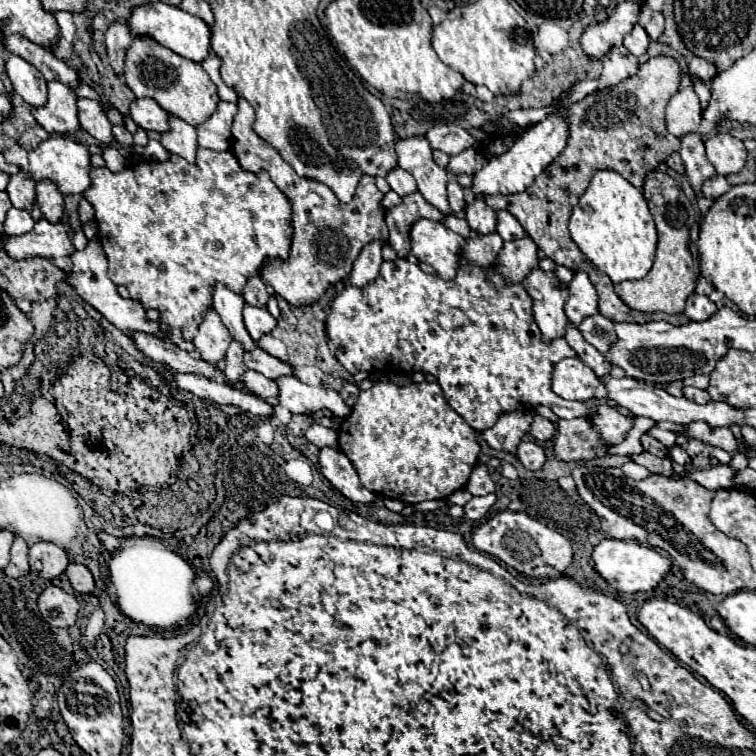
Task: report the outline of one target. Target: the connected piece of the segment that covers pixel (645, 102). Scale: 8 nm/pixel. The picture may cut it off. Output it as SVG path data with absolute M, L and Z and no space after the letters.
M654 56L640 64L636 76L622 80L616 86L588 94L584 100L570 106L570 138L564 152L534 180L530 188L518 194L494 194L484 196L486 204L494 210L508 210L524 226L524 230L534 238L538 248L552 258L556 264L568 266L572 270L582 270L590 276L598 290L600 314L614 322L636 322L646 324L652 320L664 320L674 326L688 324L684 314L646 314L624 306L616 296L612 280L598 270L576 246L568 234L568 220L572 208L578 204L580 196L586 192L592 174L596 170L616 170L630 184L642 188L648 172L656 170L672 152L680 150L680 140L666 130L664 108L668 100L678 92L682 82L682 70L672 56Z

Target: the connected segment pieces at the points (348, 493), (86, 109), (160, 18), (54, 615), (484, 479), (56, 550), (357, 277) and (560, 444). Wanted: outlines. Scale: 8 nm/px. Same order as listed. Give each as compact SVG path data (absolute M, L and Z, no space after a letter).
M326 446L320 450L320 470L328 478L328 482L336 490L340 490L346 498L350 498L352 502L368 504L376 498L374 492L366 490L360 484L356 466L350 462L350 458L346 454L342 454L340 448L328 448Z
M88 98L78 100L78 120L80 120L80 126L88 134L92 134L96 140L100 140L104 144L114 140L110 120L96 100L88 100Z
M156 2L156 4L146 4L146 6L140 6L140 8L134 8L128 24L130 24L130 30L132 30L134 36L150 36L156 42L160 42L162 46L170 48L172 52L176 52L176 54L180 54L188 60L202 62L202 60L208 58L210 36L212 36L208 24L204 20L176 8L176 6Z
M52 584L40 592L38 606L42 608L42 616L46 616L46 622L58 628L72 626L80 610L80 604L74 594L68 594L62 588Z
M476 464L476 466L474 466L466 488L468 488L474 496L486 496L486 494L490 494L490 492L496 492L496 486L494 486L492 478L488 476L488 470L486 470L484 464Z
M36 542L34 546L30 546L28 558L30 558L30 572L36 572L46 580L60 576L70 562L66 550L52 542Z
M372 240L362 248L362 252L350 272L350 278L348 278L348 282L352 286L366 286L378 276L378 270L382 264L382 254L380 254L382 244L384 244L382 240Z
M588 418L558 420L558 428L552 442L556 458L564 462L592 460L598 456L606 456L606 446L598 438L598 432L590 426Z

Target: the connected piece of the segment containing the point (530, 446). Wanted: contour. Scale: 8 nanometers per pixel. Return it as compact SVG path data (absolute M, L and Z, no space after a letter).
M522 440L518 444L518 450L516 450L516 456L520 460L520 464L526 468L526 470L540 470L546 462L546 456L544 456L544 450L534 442L534 440Z

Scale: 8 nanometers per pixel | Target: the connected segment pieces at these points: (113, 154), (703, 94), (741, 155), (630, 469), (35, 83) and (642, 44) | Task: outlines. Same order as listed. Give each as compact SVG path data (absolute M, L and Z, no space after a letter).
M104 148L102 158L106 160L106 168L112 170L112 172L122 172L126 168L126 164L128 164L126 158L122 156L122 152L116 150L116 148Z
M694 80L694 90L696 90L696 94L698 94L700 102L702 102L702 108L706 108L706 104L710 100L710 86L708 86L708 82Z
M714 134L706 140L706 156L720 176L728 176L744 168L748 152L742 140L730 134Z
M628 461L628 464L624 464L622 466L622 470L626 472L627 478L632 478L634 480L642 480L648 478L652 472L648 472L646 468L642 468L642 466L638 466L638 464Z
M10 56L6 60L6 72L12 80L14 92L22 96L24 102L30 106L42 106L42 102L46 102L46 80L34 66L20 56Z
M636 24L636 26L632 28L632 32L626 34L626 38L624 38L624 46L626 46L634 56L646 54L648 44L650 44L650 38L648 38L646 30L644 30L640 24Z

